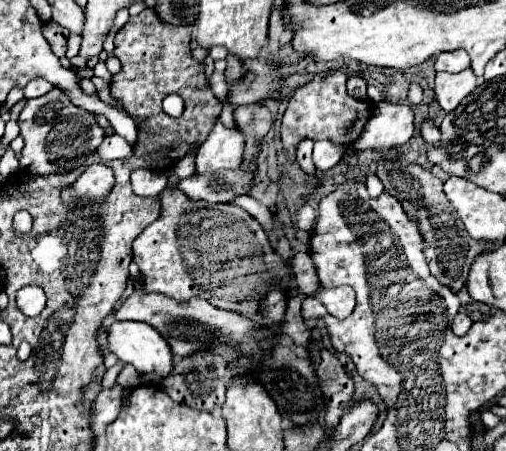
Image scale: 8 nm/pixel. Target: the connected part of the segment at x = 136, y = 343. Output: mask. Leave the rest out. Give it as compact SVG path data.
M113 322L107 330L111 352L129 362L141 374L169 376L175 370L173 352L167 340L149 324L143 322Z

